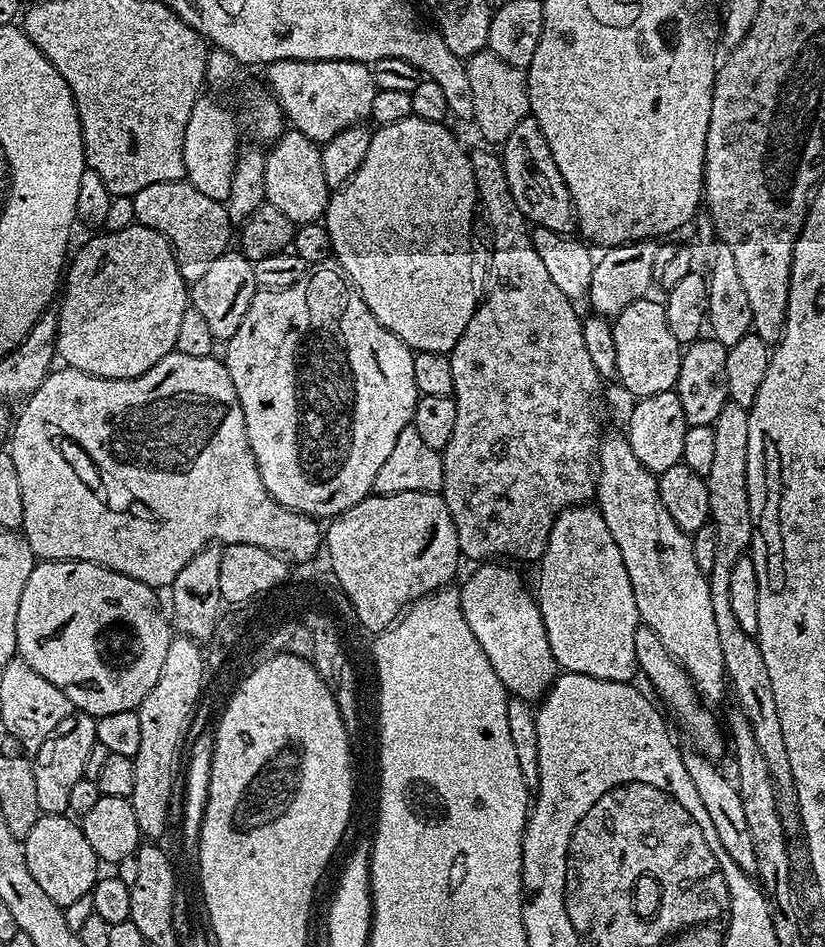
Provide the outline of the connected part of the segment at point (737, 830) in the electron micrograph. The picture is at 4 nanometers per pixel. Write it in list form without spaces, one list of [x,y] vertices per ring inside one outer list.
[[[695,750],[681,751],[682,766],[686,766],[686,774],[690,774],[690,782],[694,782],[694,790],[698,790],[698,798],[702,798],[702,806],[706,806],[706,814],[710,814],[710,822],[714,822],[714,830],[718,833],[718,842],[726,846],[726,854],[734,858],[734,862],[743,872],[756,872],[753,839],[751,838],[749,823],[746,822],[745,807],[734,783],[733,777],[727,776],[716,765],[715,759],[702,756]]]

